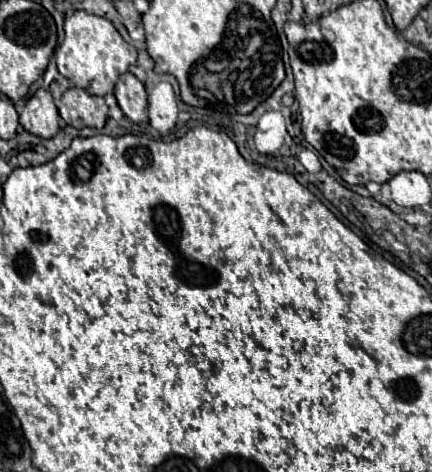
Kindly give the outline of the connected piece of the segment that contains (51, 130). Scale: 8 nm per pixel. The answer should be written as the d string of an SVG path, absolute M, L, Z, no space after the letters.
M40 88L34 92L20 114L20 124L26 132L40 138L52 138L60 130L60 114L48 90Z

